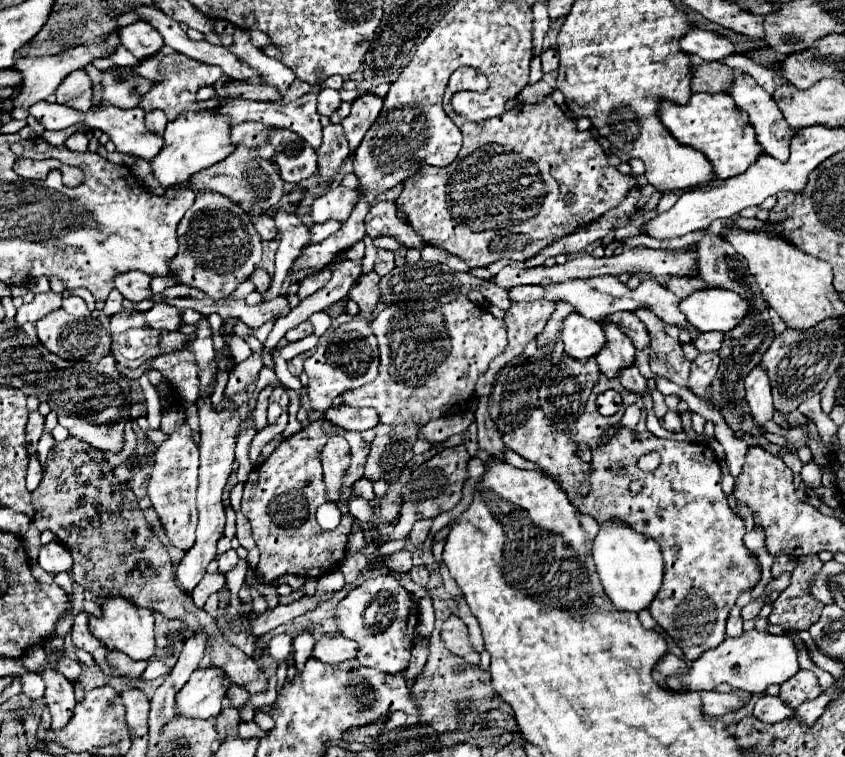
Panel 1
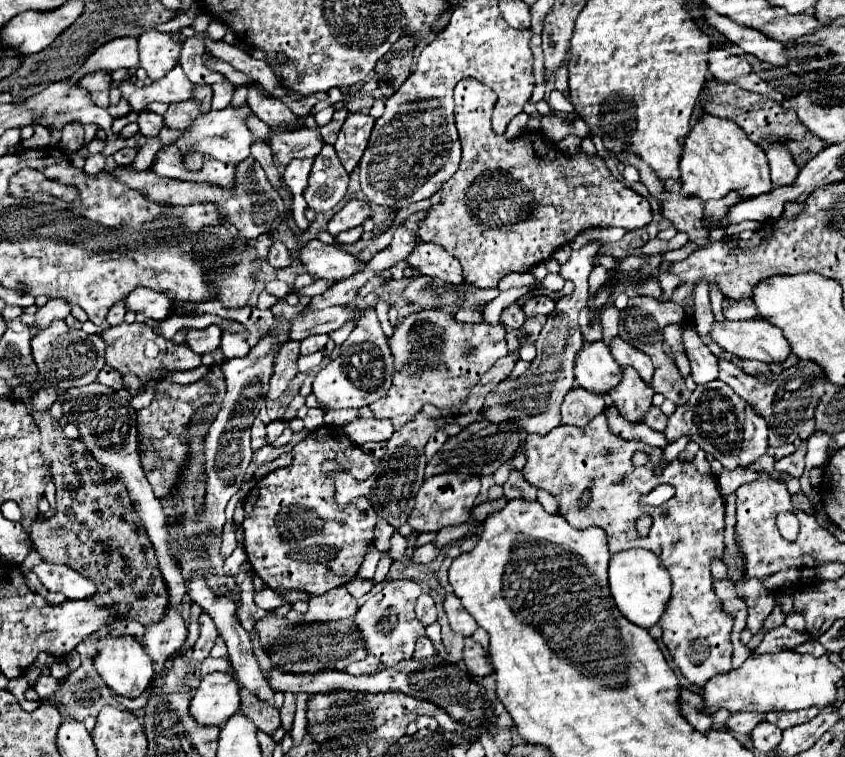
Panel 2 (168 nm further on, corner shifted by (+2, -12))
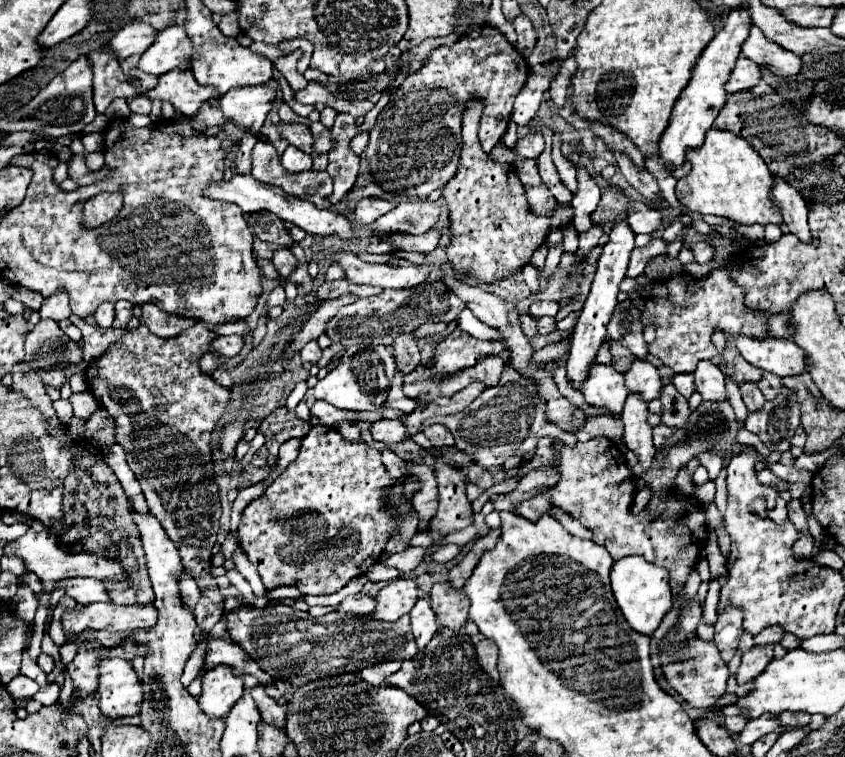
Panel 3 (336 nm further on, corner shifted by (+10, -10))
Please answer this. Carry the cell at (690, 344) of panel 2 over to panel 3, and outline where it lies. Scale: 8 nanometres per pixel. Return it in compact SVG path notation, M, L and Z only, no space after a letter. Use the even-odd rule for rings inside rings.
M700 360L696 370L692 372L696 390L702 394L704 400L716 400L716 398L728 398L724 388L724 374L720 368L708 360Z

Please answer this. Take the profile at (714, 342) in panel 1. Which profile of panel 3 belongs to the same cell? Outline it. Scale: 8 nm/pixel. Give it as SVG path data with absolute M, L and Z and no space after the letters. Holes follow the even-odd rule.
M782 386L776 396L778 398L766 400L764 408L748 412L744 428L758 434L770 450L782 452L790 448L784 444L788 444L800 424L800 404L798 394L792 388Z

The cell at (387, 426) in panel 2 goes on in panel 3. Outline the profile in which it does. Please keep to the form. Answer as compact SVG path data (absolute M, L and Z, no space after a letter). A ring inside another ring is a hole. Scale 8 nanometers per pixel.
M376 420L370 424L370 434L374 440L380 440L384 444L392 444L392 442L402 442L404 438L404 424L400 420Z

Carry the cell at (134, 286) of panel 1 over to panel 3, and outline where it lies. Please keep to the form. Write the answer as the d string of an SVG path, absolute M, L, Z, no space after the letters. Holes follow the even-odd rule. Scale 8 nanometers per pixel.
M146 302L140 308L142 308L144 324L152 330L152 334L156 334L160 338L172 338L172 336L192 328L198 322L196 318L184 318L184 316L176 316L176 314L158 310L158 306L152 302Z

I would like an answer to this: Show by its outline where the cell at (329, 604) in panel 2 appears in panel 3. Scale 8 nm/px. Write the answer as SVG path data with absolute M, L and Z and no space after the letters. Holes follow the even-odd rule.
M356 594L356 596L344 598L344 600L336 606L336 612L344 612L344 614L368 614L368 612L374 610L374 606L376 606L376 602L374 602L372 596Z

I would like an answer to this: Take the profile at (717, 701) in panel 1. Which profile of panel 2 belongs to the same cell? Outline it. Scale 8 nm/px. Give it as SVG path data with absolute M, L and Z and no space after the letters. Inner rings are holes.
M734 712L728 720L728 730L750 736L752 728L756 728L756 724L764 722L766 716L760 712Z

